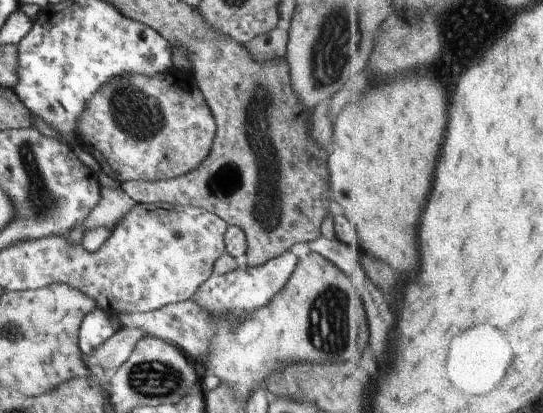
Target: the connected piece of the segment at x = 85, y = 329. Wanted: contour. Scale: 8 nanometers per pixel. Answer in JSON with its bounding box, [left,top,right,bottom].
[78,305,113,356]

